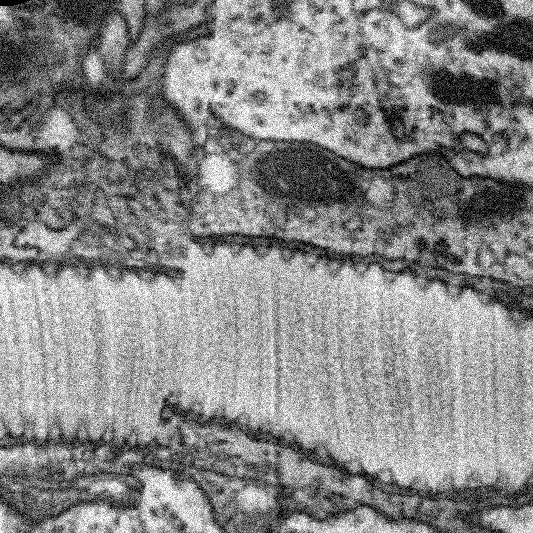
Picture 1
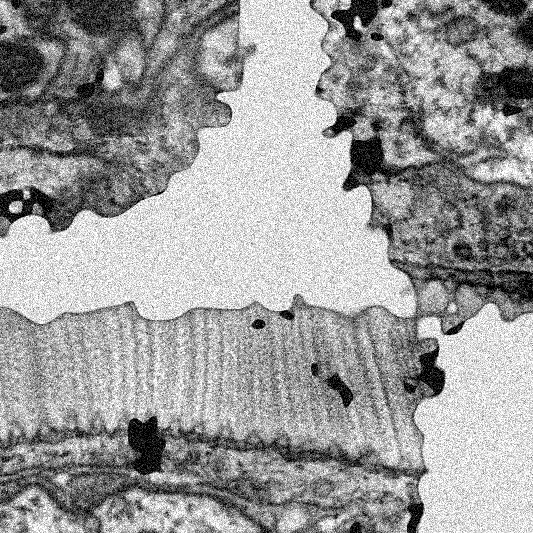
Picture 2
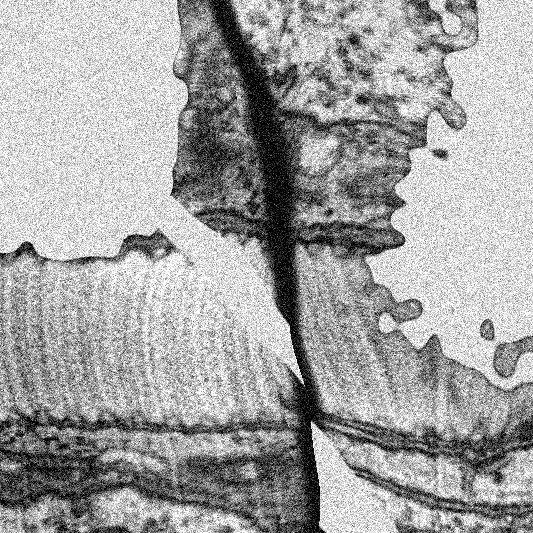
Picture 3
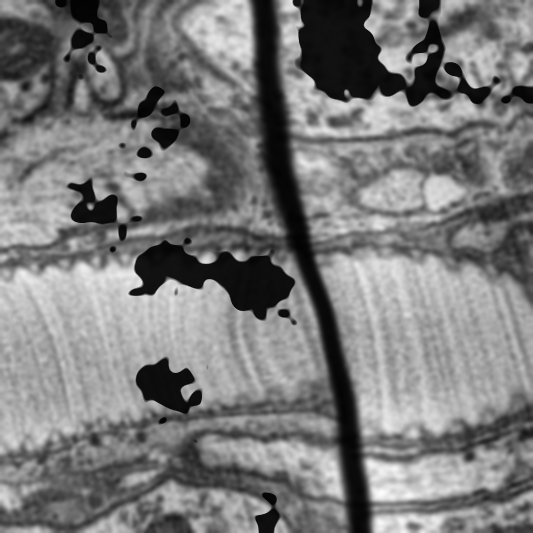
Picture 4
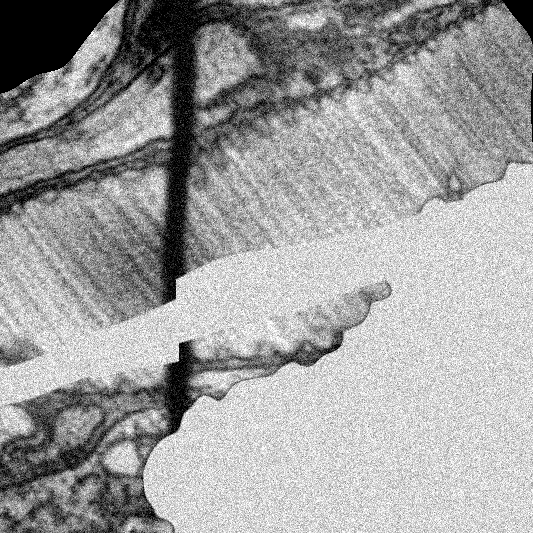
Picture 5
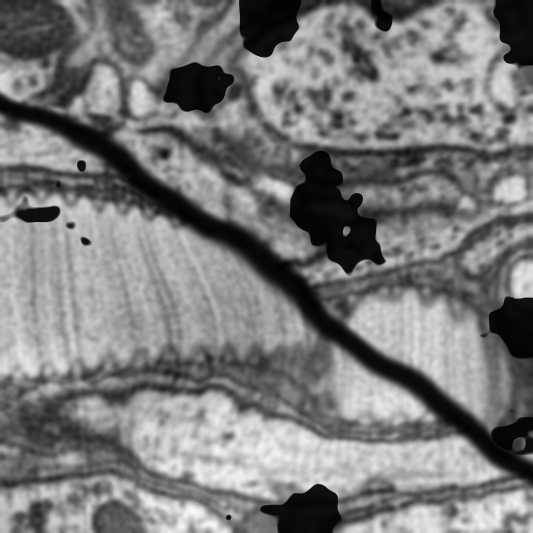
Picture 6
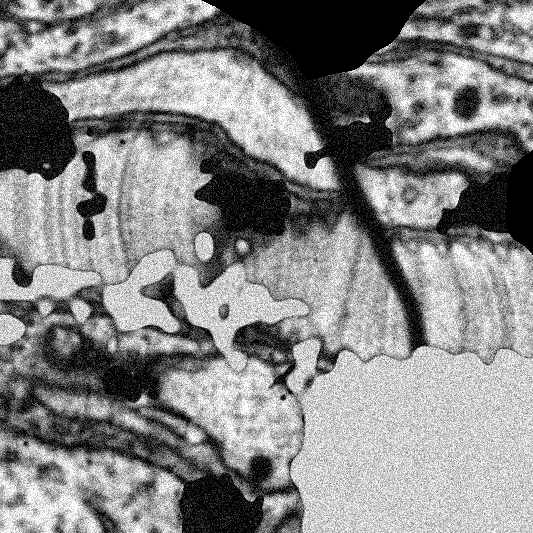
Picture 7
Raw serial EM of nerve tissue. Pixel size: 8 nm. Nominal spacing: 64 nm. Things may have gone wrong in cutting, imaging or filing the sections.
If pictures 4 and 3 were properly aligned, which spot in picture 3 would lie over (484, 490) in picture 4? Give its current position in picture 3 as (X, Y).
(434, 496)

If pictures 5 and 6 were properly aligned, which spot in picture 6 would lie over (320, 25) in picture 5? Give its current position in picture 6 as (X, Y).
(84, 445)

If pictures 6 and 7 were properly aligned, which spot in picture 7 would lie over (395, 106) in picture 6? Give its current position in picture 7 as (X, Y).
(85, 486)

